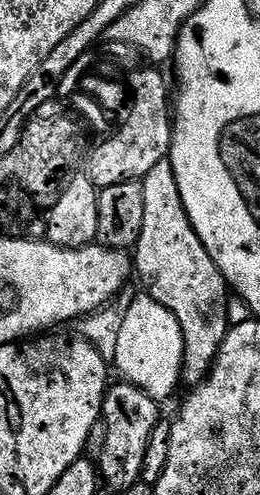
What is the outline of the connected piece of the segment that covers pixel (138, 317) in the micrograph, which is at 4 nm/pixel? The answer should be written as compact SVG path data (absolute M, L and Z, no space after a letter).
M150 295L138 298L128 310L123 310L113 360L127 384L146 391L157 403L164 403L182 379L184 332L180 320Z

